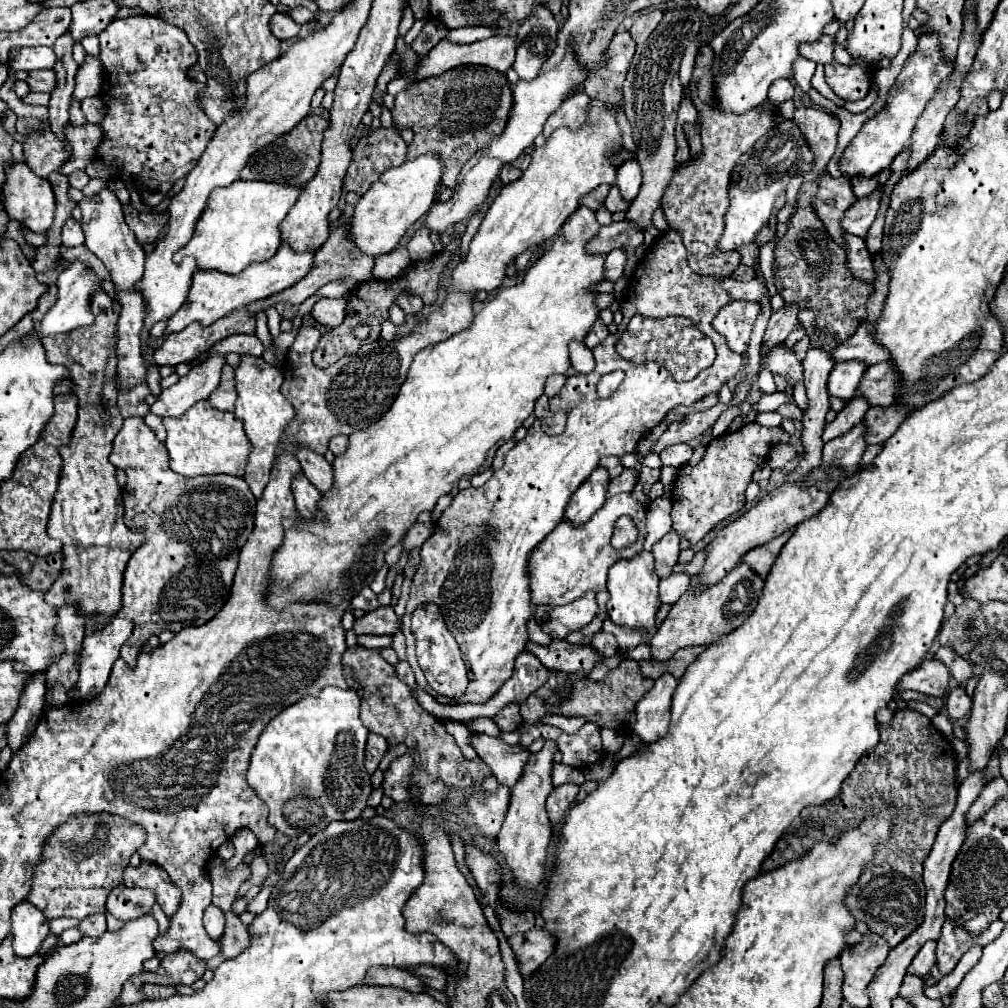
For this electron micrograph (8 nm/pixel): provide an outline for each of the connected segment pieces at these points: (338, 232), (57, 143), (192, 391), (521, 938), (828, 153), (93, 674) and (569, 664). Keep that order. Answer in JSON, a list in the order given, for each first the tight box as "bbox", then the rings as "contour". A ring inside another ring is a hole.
[{"bbox":[246,225,374,317],"contour":[[[342,225],[342,227],[334,229],[334,231],[330,231],[328,241],[326,241],[326,243],[316,251],[316,255],[314,255],[314,265],[312,265],[312,269],[308,271],[308,275],[306,275],[304,279],[300,279],[300,283],[296,283],[296,285],[292,285],[292,287],[288,287],[288,289],[284,289],[284,291],[272,295],[272,297],[268,297],[268,299],[254,301],[254,303],[250,303],[246,309],[252,313],[252,317],[256,317],[256,313],[266,311],[268,307],[272,307],[272,305],[276,305],[276,303],[300,305],[300,303],[304,303],[308,297],[312,297],[322,285],[326,285],[326,283],[330,283],[330,281],[338,281],[338,279],[366,281],[368,275],[370,275],[370,271],[372,271],[372,267],[374,267],[374,257],[362,255],[362,253],[352,245],[352,241],[348,239],[348,229],[346,229],[346,225]]]},{"bbox":[22,129,72,179],"contour":[[[44,129],[40,135],[28,137],[22,147],[24,163],[28,163],[28,167],[44,179],[48,179],[48,175],[54,173],[72,155],[70,143],[58,139],[50,129]]]},{"bbox":[150,355,226,417],"contour":[[[212,355],[202,365],[192,367],[190,373],[180,377],[176,385],[158,395],[156,403],[150,405],[150,413],[158,417],[182,417],[188,407],[208,399],[208,395],[218,387],[220,369],[224,363],[226,361],[222,355]]]},{"bbox":[508,927,554,977],"contour":[[[534,927],[528,933],[516,933],[508,937],[508,943],[516,955],[518,971],[522,977],[526,977],[550,957],[554,949],[554,935],[546,933],[542,927]]]},{"bbox":[792,107,840,181],"contour":[[[814,107],[796,109],[792,121],[802,131],[802,135],[804,135],[804,139],[810,145],[810,151],[814,155],[812,173],[806,175],[804,181],[816,179],[826,169],[828,161],[836,153],[840,123],[834,119],[832,113],[828,113],[824,109],[814,109]]]},{"bbox":[74,617,134,701],"contour":[[[114,617],[104,631],[100,629],[94,633],[86,633],[82,649],[78,651],[78,683],[74,685],[74,691],[76,691],[74,701],[90,701],[102,693],[108,681],[108,675],[112,671],[112,665],[118,659],[118,651],[124,645],[124,641],[132,635],[132,629],[134,629],[134,623],[130,623],[130,619]]]},{"bbox":[526,641,600,673],"contour":[[[552,641],[548,647],[542,647],[538,643],[528,643],[526,651],[532,653],[552,671],[562,673],[590,673],[596,661],[600,659],[600,653],[592,647],[582,645],[570,645],[568,641]]]}]

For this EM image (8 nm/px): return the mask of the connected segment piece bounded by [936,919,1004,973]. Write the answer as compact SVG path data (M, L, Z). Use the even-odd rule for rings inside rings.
M948 919L944 923L944 927L942 927L942 937L938 939L938 949L936 949L940 971L942 973L954 971L954 967L960 961L960 957L970 947L992 943L1002 933L1002 929L1004 929L1004 923L1002 921L994 921L994 923L990 923L990 927L984 933L970 935L968 931L964 931L964 927L960 927L952 919Z

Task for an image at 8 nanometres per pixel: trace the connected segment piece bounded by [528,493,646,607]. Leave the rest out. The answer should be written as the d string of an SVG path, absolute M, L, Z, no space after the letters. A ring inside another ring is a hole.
M620 493L612 499L606 499L606 503L602 505L602 509L598 509L598 513L582 527L574 527L566 521L562 521L540 545L534 547L534 551L530 553L530 559L528 559L528 575L530 575L530 601L534 605L568 605L572 601L576 601L578 597L582 597L586 591L604 591L606 589L606 577L608 577L608 569L620 561L620 559L630 559L634 555L638 555L642 551L642 543L644 543L644 537L646 537L646 509L636 503L636 499L632 499L630 493ZM620 515L628 515L636 527L638 527L638 539L636 543L624 547L624 549L614 549L610 545L610 537L612 537L612 529L614 529L614 523Z

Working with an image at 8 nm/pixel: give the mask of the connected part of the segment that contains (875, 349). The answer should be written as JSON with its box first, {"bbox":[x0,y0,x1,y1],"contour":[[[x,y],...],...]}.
{"bbox":[832,323,890,367],"contour":[[[862,323],[862,327],[858,327],[858,331],[846,343],[840,343],[832,351],[832,361],[836,365],[846,361],[862,361],[868,367],[888,361],[890,353],[876,343],[872,331],[874,331],[872,327],[866,327],[866,323]]]}

